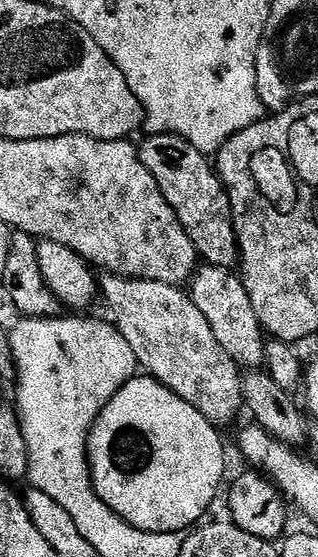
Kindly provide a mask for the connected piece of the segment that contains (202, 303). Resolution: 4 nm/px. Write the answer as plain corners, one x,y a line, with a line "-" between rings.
201,265
190,281
188,293
210,324
217,343
239,367
254,370
265,363
264,331
259,324
255,308
252,307
251,297
235,271
225,266

